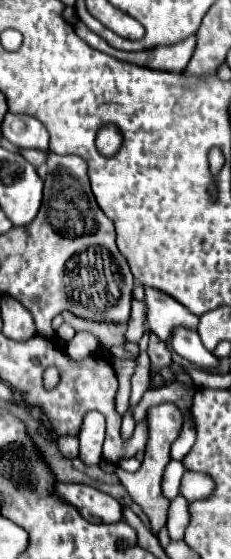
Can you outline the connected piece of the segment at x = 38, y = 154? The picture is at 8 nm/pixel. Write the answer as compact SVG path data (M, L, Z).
M18 148L18 154L20 156L24 156L32 166L40 166L40 164L44 164L46 162L46 152L42 152L42 150L28 150L28 148Z

